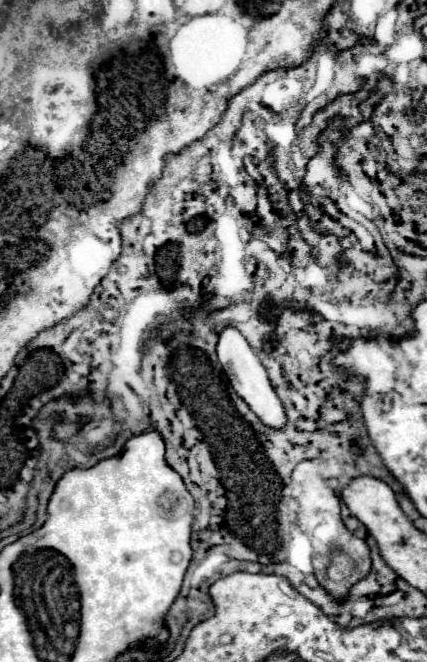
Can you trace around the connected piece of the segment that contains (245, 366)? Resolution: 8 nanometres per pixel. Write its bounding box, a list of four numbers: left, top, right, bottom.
[218,326,286,428]

